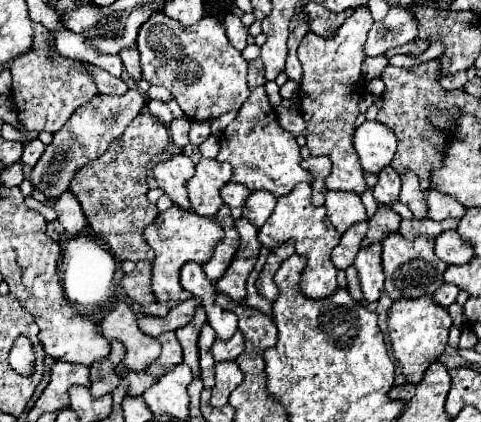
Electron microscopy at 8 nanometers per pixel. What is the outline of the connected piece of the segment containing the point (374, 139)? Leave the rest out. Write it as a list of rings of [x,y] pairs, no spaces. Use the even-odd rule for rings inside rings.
[[[365,121],[355,129],[355,151],[367,173],[379,173],[379,169],[391,163],[397,151],[395,133],[383,123]]]

